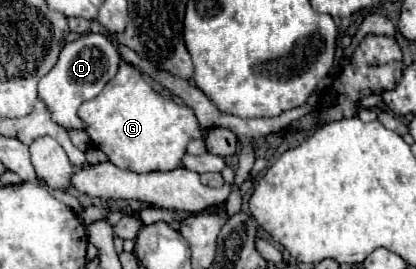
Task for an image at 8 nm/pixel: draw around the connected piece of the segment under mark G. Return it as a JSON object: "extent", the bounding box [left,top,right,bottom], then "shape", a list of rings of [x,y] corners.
{"extent":[78,62,204,172],"shape":[[[122,62],[118,68],[118,74],[104,86],[104,90],[90,102],[84,102],[78,110],[78,116],[88,124],[86,132],[92,138],[92,142],[110,158],[112,164],[116,164],[122,170],[132,172],[170,172],[182,166],[182,158],[186,156],[186,146],[190,140],[202,138],[204,128],[200,126],[194,110],[186,104],[178,104],[172,96],[162,96],[158,90],[154,90],[142,72],[134,68],[128,62]]]}

